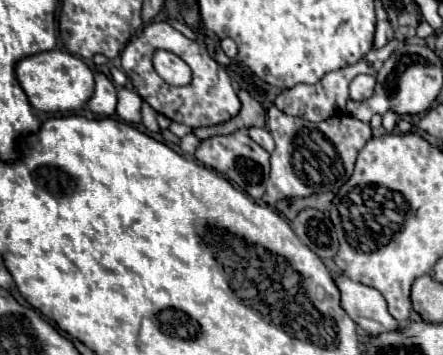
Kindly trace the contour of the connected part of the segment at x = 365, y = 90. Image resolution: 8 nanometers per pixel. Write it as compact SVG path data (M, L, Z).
M357 75L349 85L349 99L353 99L353 101L369 99L373 89L375 89L375 77L373 75Z

